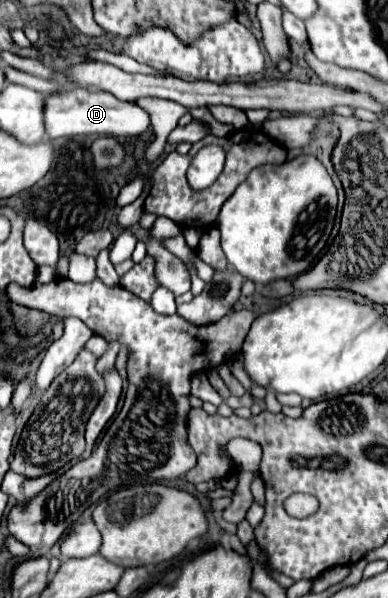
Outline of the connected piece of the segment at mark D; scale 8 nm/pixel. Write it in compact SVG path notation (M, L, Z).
M73 89L57 95L53 93L47 97L45 127L51 139L69 137L69 135L109 135L117 139L131 139L151 131L151 117L137 103L121 101L107 91Z

